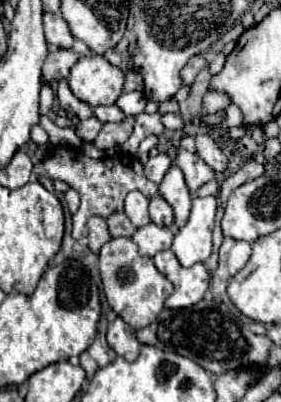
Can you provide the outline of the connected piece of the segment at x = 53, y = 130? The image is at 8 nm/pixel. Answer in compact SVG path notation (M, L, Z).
M46 115L40 117L39 124L45 129L53 146L66 145L76 149L82 146L82 140L72 127L60 128Z

